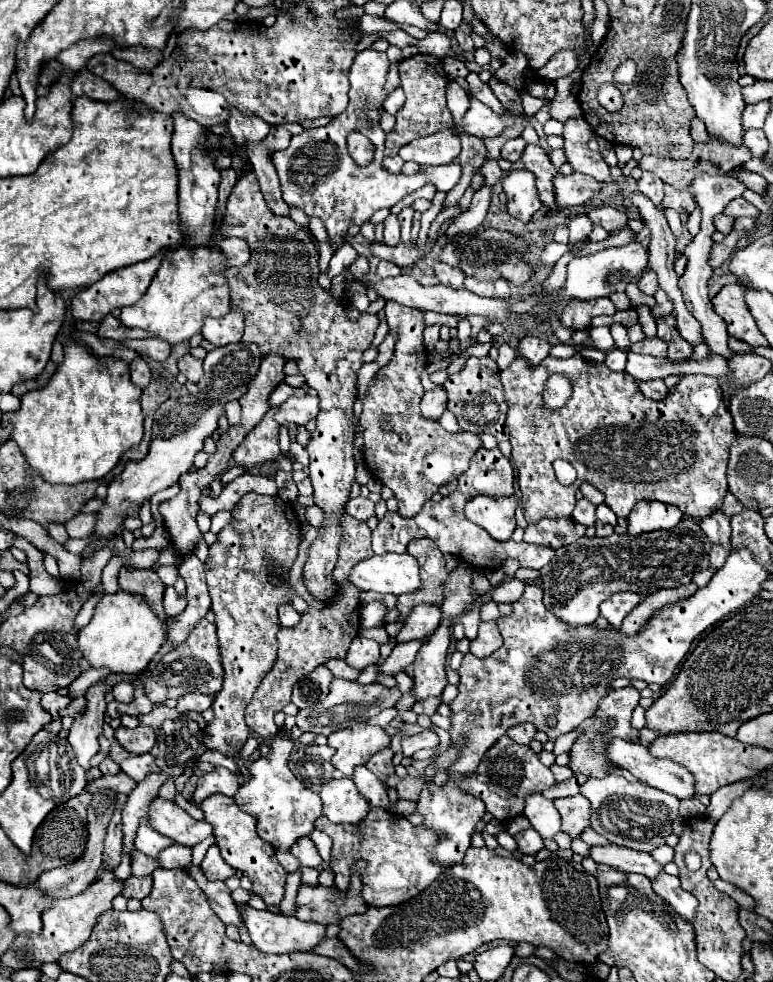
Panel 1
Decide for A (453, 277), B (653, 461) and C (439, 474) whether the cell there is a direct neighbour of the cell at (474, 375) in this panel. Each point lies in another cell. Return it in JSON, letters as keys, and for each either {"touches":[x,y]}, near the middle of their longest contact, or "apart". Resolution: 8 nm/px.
{"A":"apart","B":{"touches":[506,404]},"C":{"touches":[470,431]}}

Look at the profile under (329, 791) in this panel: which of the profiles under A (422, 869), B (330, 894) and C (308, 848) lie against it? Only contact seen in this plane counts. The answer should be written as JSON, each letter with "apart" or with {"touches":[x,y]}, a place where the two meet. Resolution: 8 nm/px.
{"A":{"touches":[345,822]},"B":"apart","C":"apart"}

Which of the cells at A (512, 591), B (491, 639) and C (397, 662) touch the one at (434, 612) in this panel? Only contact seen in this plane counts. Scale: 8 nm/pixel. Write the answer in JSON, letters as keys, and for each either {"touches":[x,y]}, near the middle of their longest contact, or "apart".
{"A":"apart","B":"apart","C":{"touches":[410,640]}}

